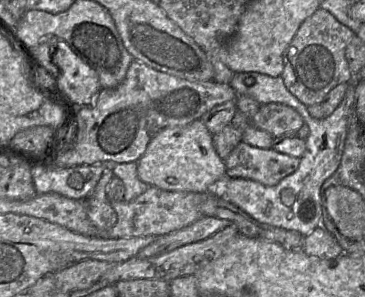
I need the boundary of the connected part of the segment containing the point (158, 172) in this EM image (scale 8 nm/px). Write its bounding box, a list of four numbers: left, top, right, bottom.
[137,119,226,193]

